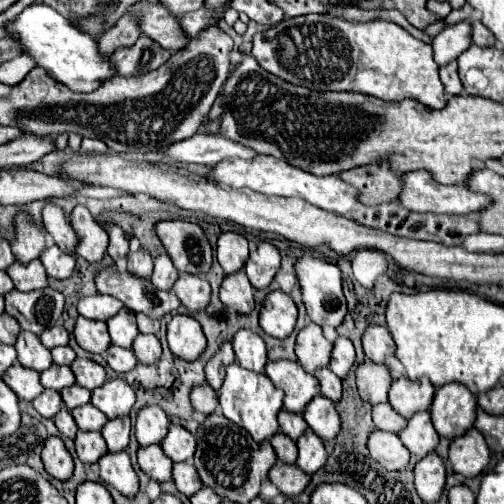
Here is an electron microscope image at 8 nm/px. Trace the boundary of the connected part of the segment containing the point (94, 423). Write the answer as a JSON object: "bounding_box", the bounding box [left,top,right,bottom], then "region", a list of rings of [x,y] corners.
{"bounding_box":[72,404,108,432],"region":[[[86,404],[86,406],[80,406],[80,408],[74,408],[74,410],[72,410],[72,416],[74,416],[78,428],[84,430],[84,432],[102,430],[102,426],[108,422],[108,418],[106,418],[98,408],[94,408],[92,404]]]}

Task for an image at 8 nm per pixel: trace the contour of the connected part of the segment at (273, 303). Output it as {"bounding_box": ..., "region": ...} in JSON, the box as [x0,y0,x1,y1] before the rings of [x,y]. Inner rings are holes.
{"bounding_box":[260,290,298,338],"region":[[[276,290],[266,296],[260,310],[260,326],[266,334],[274,338],[290,336],[290,332],[296,326],[296,318],[298,318],[298,308],[288,294]]]}

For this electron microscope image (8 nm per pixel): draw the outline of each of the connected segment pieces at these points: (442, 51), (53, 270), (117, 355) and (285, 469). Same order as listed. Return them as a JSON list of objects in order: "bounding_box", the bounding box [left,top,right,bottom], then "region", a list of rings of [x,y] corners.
[{"bounding_box":[432,22,470,66],"region":[[[460,22],[456,26],[446,26],[434,40],[432,40],[432,50],[434,50],[434,62],[438,66],[444,66],[452,60],[456,60],[456,56],[460,56],[460,52],[464,52],[464,48],[468,48],[470,42],[470,24],[468,22]]]},{"bounding_box":[40,246,76,278],"region":[[[50,246],[44,250],[44,254],[40,256],[40,262],[46,268],[46,274],[52,278],[70,278],[74,274],[76,268],[76,256],[68,256],[66,252],[62,252],[58,246]]]},{"bounding_box":[106,346,138,374],"region":[[[110,346],[108,348],[108,356],[106,356],[106,362],[112,370],[116,370],[118,374],[124,374],[124,372],[130,372],[136,368],[138,360],[134,356],[132,350],[126,350],[126,348],[120,348],[120,346]]]},{"bounding_box":[268,464,310,496],"region":[[[276,464],[270,470],[268,478],[284,496],[298,496],[310,484],[310,476],[306,472],[300,472],[298,466],[290,464]]]}]

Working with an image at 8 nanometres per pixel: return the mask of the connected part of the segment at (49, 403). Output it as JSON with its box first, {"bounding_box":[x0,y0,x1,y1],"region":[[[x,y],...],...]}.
{"bounding_box":[34,390,62,418],"region":[[[44,390],[36,400],[34,400],[34,408],[40,416],[44,418],[54,418],[56,412],[60,412],[62,408],[62,396],[58,392],[52,390]]]}

